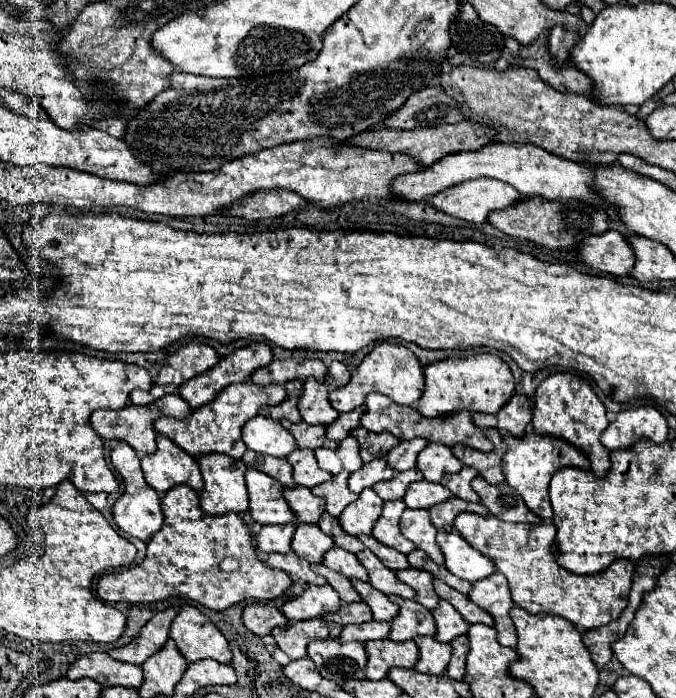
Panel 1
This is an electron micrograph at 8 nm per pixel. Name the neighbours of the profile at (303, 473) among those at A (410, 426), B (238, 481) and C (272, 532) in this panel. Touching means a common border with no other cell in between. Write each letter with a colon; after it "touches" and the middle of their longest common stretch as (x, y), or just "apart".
A: apart
B: apart
C: apart

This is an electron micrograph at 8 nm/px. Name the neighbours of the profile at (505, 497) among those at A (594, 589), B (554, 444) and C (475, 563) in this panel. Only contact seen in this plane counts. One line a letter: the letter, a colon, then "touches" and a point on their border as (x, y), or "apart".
A: touches (515, 522)
B: touches (524, 501)
C: apart

